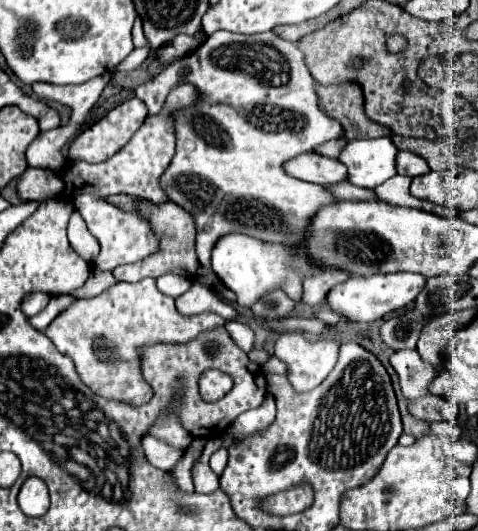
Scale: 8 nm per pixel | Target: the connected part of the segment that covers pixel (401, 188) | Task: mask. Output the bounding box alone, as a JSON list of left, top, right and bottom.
[375,176,454,216]

